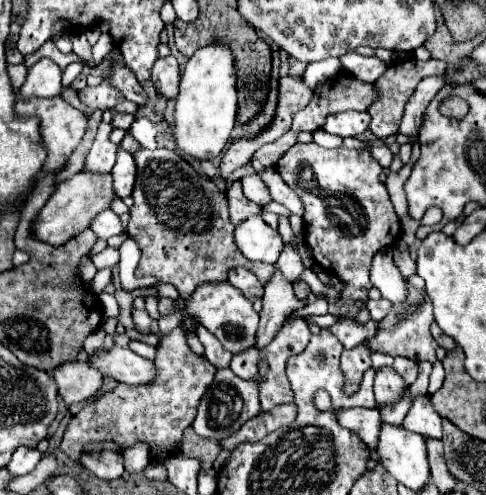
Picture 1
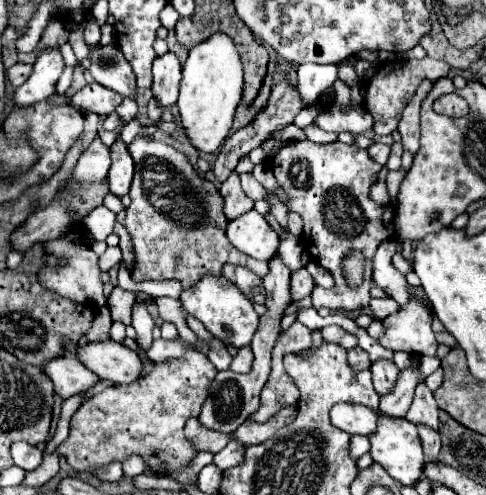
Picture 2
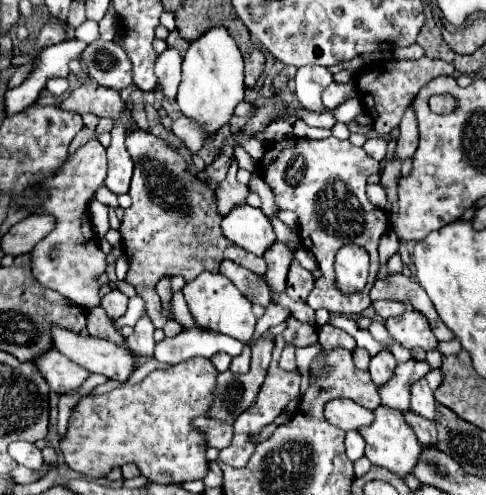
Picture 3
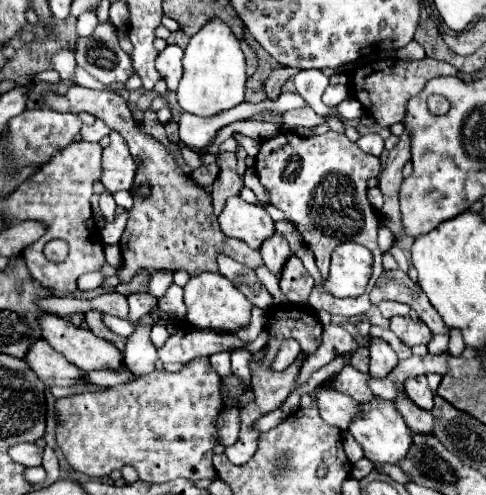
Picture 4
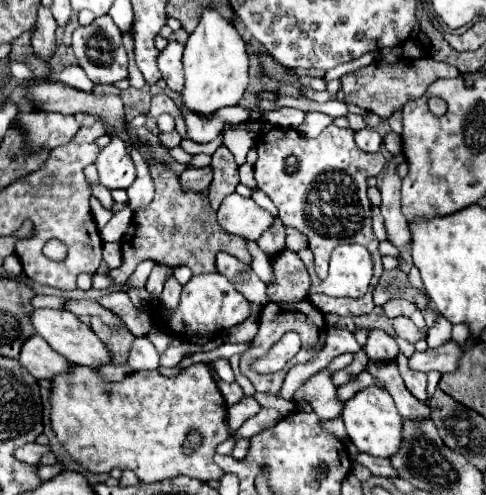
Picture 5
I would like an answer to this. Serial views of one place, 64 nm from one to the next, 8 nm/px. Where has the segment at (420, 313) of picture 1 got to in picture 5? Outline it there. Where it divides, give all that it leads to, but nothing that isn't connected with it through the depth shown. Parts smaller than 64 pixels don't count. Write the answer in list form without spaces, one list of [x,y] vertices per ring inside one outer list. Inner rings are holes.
[[[406,316],[394,318],[393,327],[398,337],[406,338],[406,340],[412,342],[412,344],[416,344],[416,342],[422,338],[420,330],[418,330],[418,328],[414,326],[414,322],[412,322],[410,318],[406,318]]]

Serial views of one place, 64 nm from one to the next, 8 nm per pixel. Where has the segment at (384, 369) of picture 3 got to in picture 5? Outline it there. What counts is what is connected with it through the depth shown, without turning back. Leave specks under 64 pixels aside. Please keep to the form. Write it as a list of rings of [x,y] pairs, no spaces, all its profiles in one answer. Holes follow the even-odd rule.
[[[370,328],[368,330],[368,342],[366,342],[364,350],[370,356],[370,360],[376,360],[376,362],[394,360],[398,356],[396,340],[380,328]]]

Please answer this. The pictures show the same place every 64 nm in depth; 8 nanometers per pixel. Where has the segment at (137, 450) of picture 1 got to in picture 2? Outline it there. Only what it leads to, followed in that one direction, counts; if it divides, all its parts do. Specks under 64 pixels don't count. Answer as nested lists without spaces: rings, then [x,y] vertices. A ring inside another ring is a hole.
[[[132,456],[124,462],[124,476],[126,478],[134,478],[142,472],[144,472],[144,462],[140,462],[140,456]]]

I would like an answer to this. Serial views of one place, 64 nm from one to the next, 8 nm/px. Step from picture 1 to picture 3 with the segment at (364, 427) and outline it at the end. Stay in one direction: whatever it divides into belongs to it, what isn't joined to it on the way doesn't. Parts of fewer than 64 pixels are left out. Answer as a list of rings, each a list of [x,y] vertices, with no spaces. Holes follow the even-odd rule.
[[[336,398],[328,400],[324,406],[324,418],[342,430],[358,430],[360,426],[366,426],[374,420],[372,412],[356,404],[354,400]]]

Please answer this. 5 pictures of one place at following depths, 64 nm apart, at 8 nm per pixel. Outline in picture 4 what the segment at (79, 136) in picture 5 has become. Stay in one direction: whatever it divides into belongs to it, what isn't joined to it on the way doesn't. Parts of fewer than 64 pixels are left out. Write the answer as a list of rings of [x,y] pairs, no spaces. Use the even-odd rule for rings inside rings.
[[[96,120],[92,126],[82,126],[82,130],[80,130],[80,136],[82,136],[82,140],[86,140],[86,142],[98,142],[100,138],[108,136],[110,132],[110,128],[108,128],[104,122]]]

